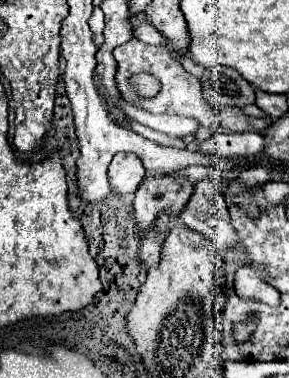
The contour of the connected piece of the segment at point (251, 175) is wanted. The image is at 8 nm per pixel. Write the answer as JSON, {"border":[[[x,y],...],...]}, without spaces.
{"border":[[[250,167],[246,171],[240,173],[240,181],[248,187],[254,187],[254,185],[262,185],[270,179],[270,173],[266,167]]]}

